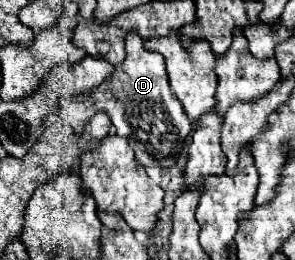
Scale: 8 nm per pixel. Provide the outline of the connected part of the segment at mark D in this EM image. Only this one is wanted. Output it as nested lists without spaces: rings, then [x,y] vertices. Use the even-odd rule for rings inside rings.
[[[137,34],[125,38],[125,50],[125,62],[115,66],[113,76],[107,78],[97,90],[93,90],[87,96],[63,98],[61,116],[65,122],[73,126],[75,134],[83,134],[87,120],[97,112],[105,112],[117,128],[117,134],[133,140],[137,160],[149,156],[147,162],[143,162],[145,168],[171,168],[177,164],[185,138],[191,132],[191,120],[187,118],[181,102],[169,88],[163,56],[147,52],[143,40]]]

